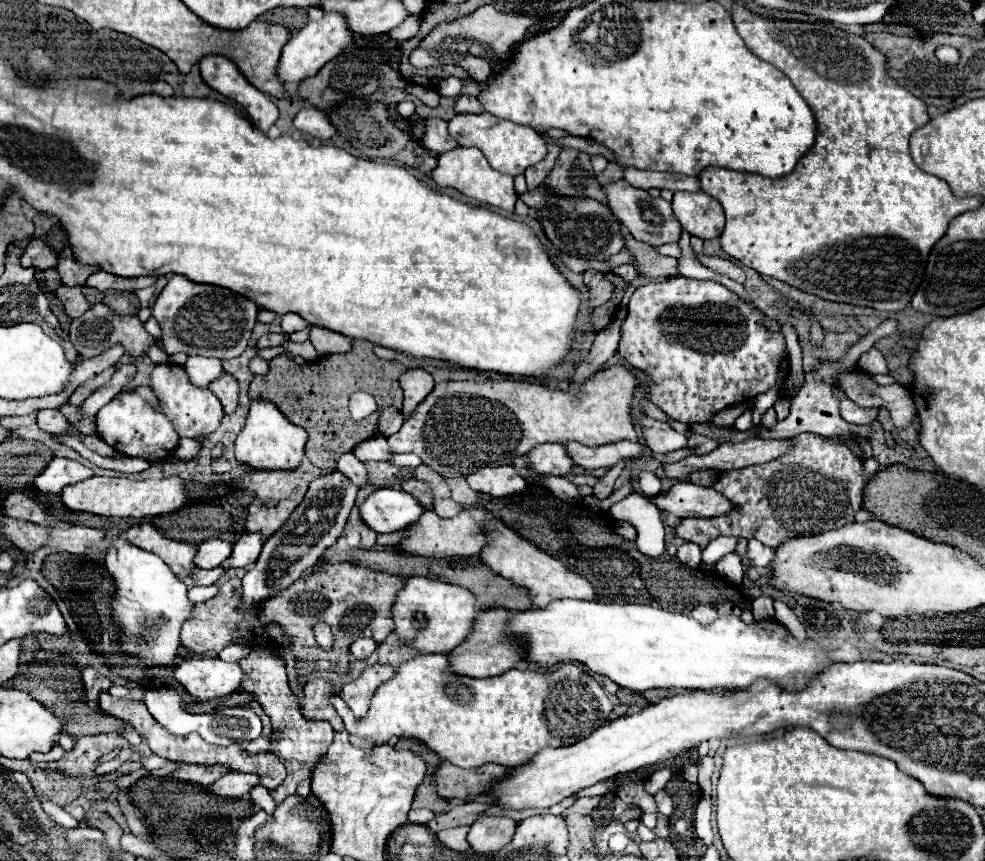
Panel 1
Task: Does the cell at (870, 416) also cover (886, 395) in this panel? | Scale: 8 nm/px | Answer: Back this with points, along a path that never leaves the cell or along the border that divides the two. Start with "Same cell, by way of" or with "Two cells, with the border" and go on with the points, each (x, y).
Two cells, with the border (837, 385), (845, 393), (847, 393), (847, 395), (851, 397), (851, 399), (856, 404), (858, 404), (858, 406), (861, 406), (862, 408), (879, 407)

